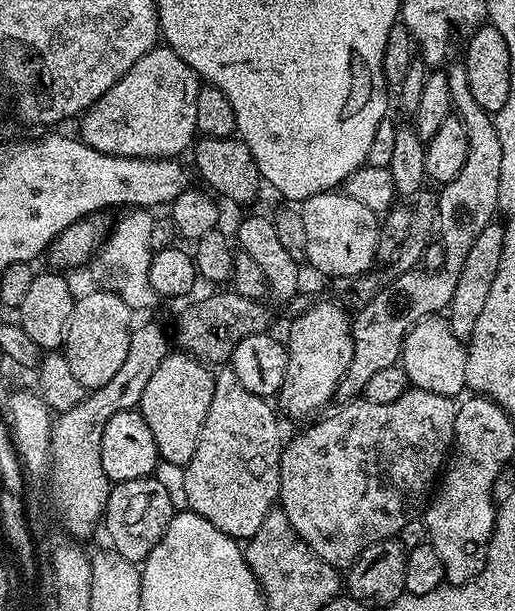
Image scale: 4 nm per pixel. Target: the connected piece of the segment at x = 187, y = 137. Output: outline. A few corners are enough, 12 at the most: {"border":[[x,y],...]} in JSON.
{"border":[[166,45],[87,108],[107,155],[180,157],[201,84]]}

